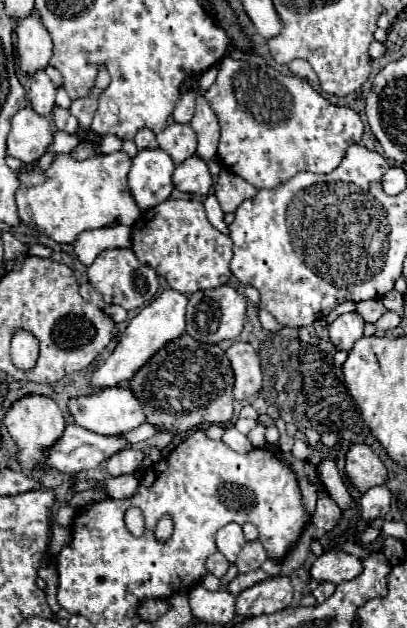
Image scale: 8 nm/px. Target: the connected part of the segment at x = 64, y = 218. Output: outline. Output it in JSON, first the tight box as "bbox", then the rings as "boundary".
{"bbox":[16,151,142,245],"boundary":[[[116,151],[116,153],[108,153],[108,155],[100,153],[100,155],[88,157],[84,161],[76,161],[70,153],[56,153],[54,161],[48,169],[40,169],[38,161],[32,161],[32,169],[22,169],[18,173],[20,187],[16,191],[16,205],[18,205],[20,221],[26,227],[56,241],[58,245],[66,245],[66,243],[72,245],[80,233],[90,231],[90,229],[102,229],[102,227],[108,227],[110,223],[132,227],[140,219],[142,211],[136,205],[134,195],[128,187],[130,163],[132,163],[132,159],[124,151]]]}

